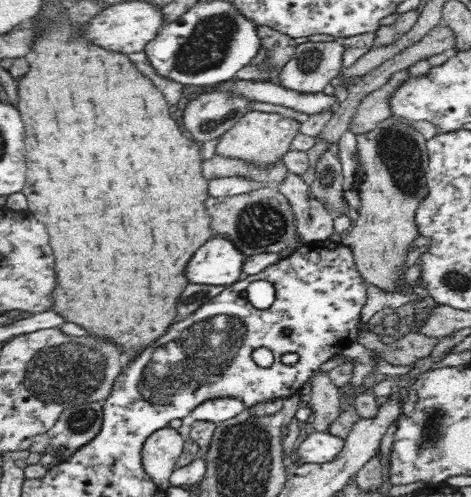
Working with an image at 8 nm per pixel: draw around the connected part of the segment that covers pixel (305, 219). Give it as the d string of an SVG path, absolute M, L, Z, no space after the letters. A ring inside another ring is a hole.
M289 172L276 188L288 199L297 226L298 238L302 242L321 241L334 232L335 214L329 212L323 202L311 196L310 187L300 174Z

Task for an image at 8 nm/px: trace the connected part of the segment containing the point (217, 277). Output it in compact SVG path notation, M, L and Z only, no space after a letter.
M214 235L186 266L188 282L225 288L242 279L245 256L226 237Z

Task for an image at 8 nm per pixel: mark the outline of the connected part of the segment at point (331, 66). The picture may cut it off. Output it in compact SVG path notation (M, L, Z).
M339 39L320 43L306 41L303 44L298 44L292 59L282 66L275 82L291 90L291 92L302 94L322 93L322 90L330 84L333 78L340 76L344 52L345 48Z

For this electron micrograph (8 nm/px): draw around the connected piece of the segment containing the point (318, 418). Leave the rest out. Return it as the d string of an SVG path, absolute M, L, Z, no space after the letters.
M326 372L316 373L310 379L310 384L312 384L312 390L307 399L308 406L313 410L314 421L311 425L318 432L326 432L330 422L334 422L334 418L338 418L343 406L341 390L336 388Z

